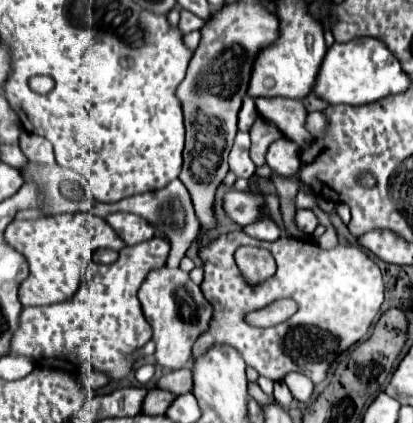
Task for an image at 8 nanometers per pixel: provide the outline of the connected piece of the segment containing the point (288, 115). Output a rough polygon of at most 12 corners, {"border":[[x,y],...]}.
{"border":[[257,98],[263,118],[277,124],[299,148],[313,138],[305,130],[301,100]]}

